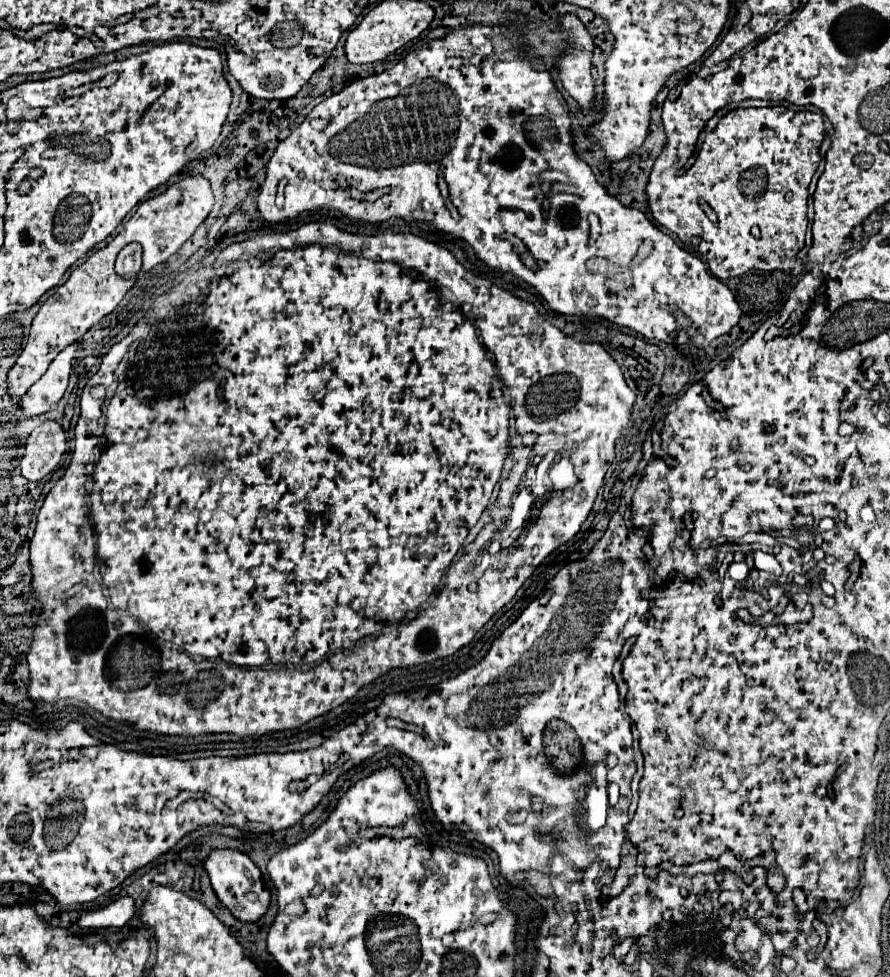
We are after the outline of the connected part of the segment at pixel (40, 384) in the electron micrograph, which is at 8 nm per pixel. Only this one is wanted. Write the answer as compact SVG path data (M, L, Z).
M73 341L67 345L49 365L47 373L33 383L33 387L23 395L21 407L27 415L41 415L57 405L57 401L63 397L71 373L71 363L75 359L75 353L79 351L81 341Z

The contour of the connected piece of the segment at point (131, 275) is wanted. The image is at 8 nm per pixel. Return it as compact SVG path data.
M129 243L115 259L115 273L123 279L135 279L141 271L141 245Z

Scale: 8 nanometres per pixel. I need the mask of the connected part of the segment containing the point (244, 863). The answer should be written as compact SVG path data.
M213 849L205 859L205 871L211 879L213 891L217 893L219 901L241 921L257 921L269 907L269 891L261 881L261 871L255 863L237 849Z

